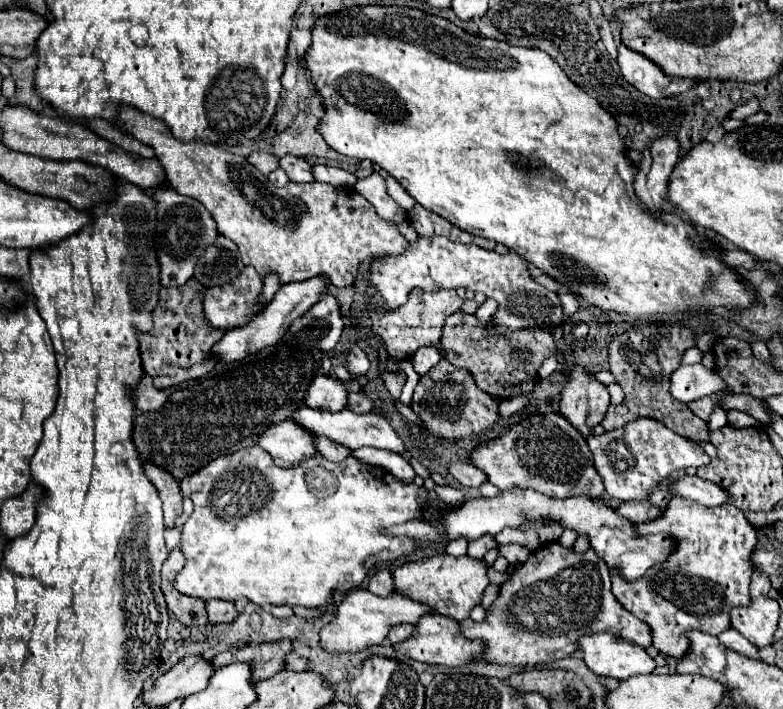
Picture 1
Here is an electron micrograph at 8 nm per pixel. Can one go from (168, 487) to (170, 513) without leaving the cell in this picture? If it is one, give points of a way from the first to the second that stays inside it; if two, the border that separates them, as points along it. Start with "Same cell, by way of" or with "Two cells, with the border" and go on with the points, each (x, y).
Same cell, by way of (169, 500)

